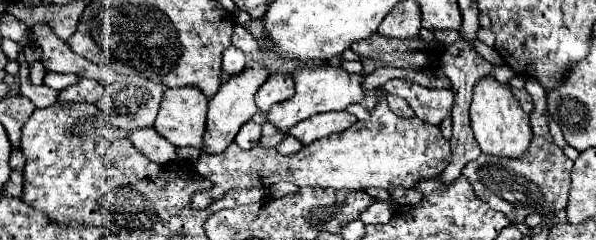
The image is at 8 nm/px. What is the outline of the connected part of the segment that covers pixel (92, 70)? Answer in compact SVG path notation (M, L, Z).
M47 24L33 26L33 32L35 32L35 42L43 50L41 62L45 64L47 70L73 72L73 74L79 74L81 78L99 80L103 86L109 86L111 82L115 82L115 72L111 70L111 66L99 66L73 54L71 48L61 38L57 38Z

